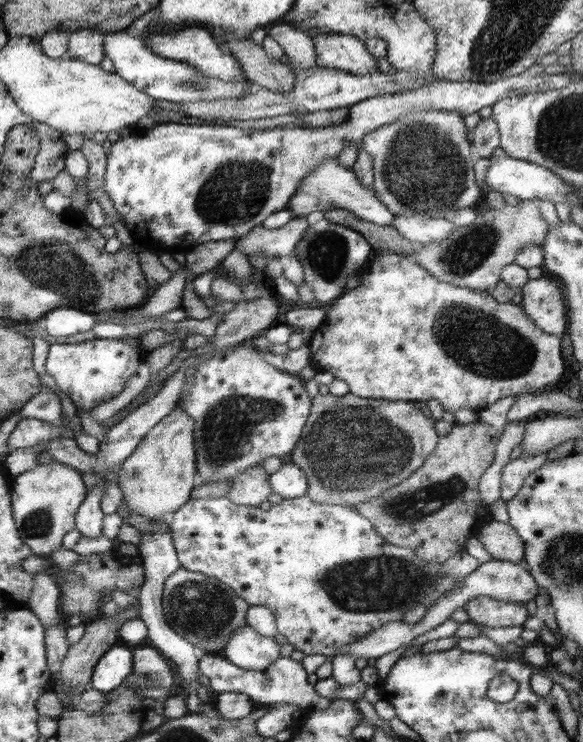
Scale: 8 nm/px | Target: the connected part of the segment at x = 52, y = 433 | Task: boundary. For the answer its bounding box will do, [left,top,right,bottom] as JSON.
[8,418,65,450]

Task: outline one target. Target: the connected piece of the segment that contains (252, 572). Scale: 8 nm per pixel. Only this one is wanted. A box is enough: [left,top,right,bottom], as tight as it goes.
[169,496,464,657]

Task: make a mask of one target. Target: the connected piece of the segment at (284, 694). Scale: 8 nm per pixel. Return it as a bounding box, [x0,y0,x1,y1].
[198,652,332,710]

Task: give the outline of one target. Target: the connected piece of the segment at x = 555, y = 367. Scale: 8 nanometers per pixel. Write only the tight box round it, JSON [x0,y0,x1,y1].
[308,252,566,413]

